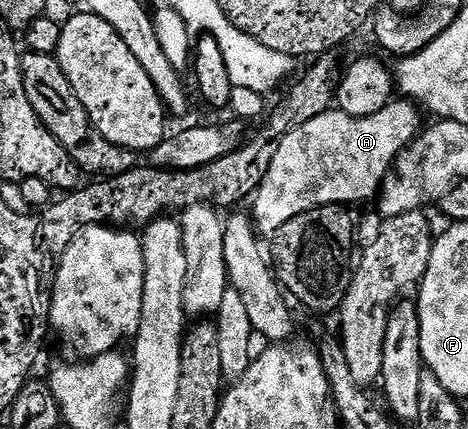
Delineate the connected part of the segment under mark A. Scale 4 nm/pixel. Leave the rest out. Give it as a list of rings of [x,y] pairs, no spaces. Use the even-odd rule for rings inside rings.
[[[395,99],[375,115],[352,117],[330,111],[287,133],[252,202],[256,228],[273,235],[291,219],[320,205],[348,206],[349,201],[376,198],[397,158],[413,144],[422,128],[417,112],[414,102]]]

